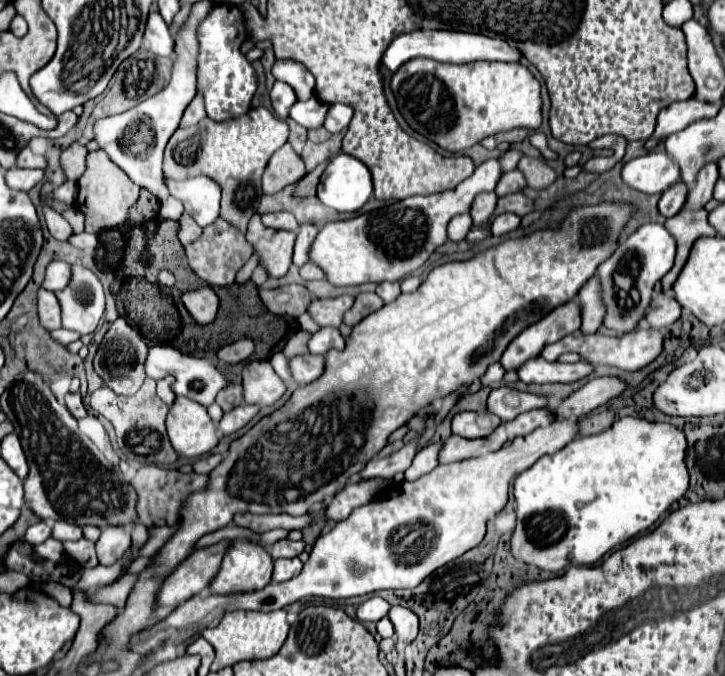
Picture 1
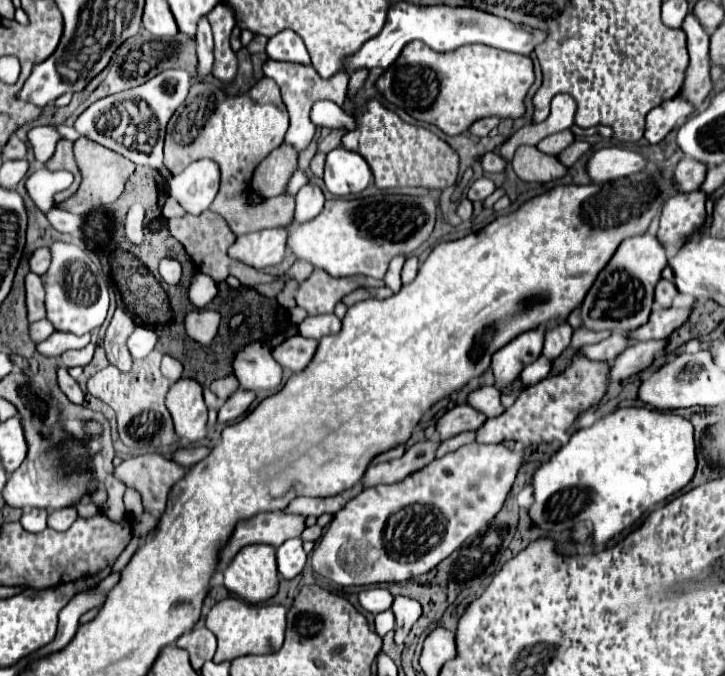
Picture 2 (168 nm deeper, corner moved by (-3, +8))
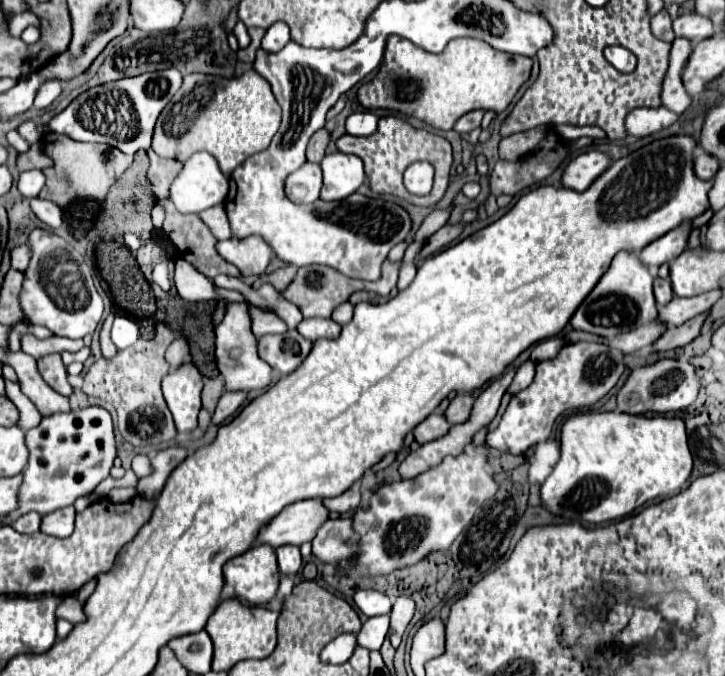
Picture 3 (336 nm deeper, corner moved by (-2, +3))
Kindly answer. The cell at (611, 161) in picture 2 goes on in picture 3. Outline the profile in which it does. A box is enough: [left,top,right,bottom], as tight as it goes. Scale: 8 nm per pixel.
[562,150,612,192]

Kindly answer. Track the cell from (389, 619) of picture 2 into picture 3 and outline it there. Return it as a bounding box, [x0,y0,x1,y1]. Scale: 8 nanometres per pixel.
[358,616,390,650]

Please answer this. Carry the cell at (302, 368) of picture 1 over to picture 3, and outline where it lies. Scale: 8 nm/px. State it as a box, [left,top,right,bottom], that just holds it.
[258,330,312,374]

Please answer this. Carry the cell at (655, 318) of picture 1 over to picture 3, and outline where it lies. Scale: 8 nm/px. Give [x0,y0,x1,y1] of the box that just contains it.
[654,274,674,306]

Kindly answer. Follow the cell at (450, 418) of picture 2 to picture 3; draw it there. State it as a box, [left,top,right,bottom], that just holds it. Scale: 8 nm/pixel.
[412,414,450,444]

